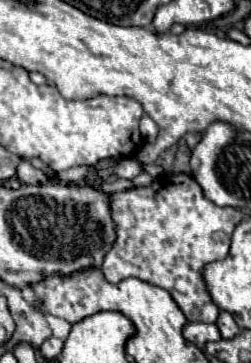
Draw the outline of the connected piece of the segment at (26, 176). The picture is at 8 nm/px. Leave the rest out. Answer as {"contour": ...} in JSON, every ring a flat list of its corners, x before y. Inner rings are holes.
{"contour":[[21,161,19,163,19,167,17,167,17,179,23,183,23,185,39,185,39,183,47,183,49,179,39,171,39,169,35,169,29,161]]}

